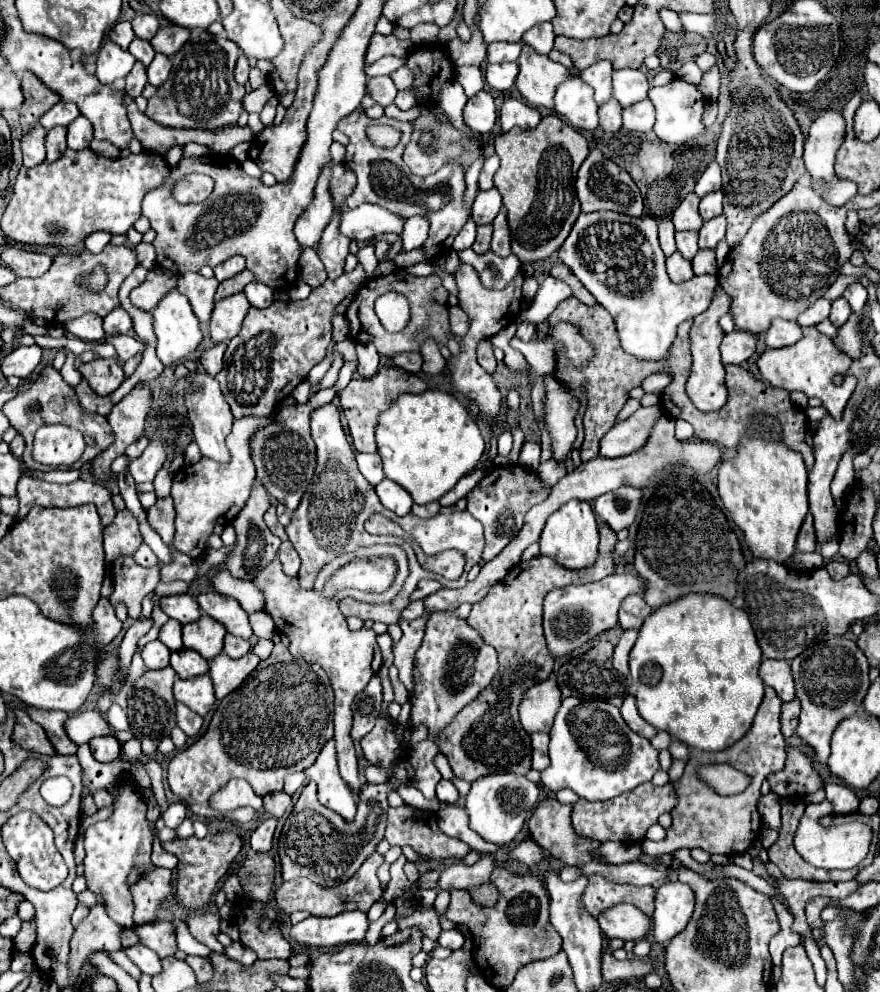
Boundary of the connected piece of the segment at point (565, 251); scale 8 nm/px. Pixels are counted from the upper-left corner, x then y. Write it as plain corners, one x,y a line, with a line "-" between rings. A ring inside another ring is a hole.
581,212
557,254
613,316
621,348
639,360
667,358
677,336
677,326
701,314
711,304
717,288
717,276
693,276
683,284
669,280
665,256
657,240
657,222
647,216
631,218
619,212

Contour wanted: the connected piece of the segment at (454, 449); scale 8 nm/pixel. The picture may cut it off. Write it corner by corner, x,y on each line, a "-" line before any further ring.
425,390
423,394
403,394
383,416
379,418
377,428
377,452
381,456
385,478
403,486
415,504
427,504
439,500
447,494
459,478
473,472
479,458
483,456
483,436
479,428
469,418
467,408
449,392
441,390

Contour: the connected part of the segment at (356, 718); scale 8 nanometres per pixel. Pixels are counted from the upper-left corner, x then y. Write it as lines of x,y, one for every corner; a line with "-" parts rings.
373,676
371,682
363,692
359,692
353,700
353,728
351,738
359,742
365,734
369,734
375,726
377,716
381,714
381,702
383,702
383,688
379,676

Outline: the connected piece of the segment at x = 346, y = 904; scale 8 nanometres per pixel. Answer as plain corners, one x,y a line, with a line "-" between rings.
373,852
363,866
355,872
355,876
351,876
351,880
333,886
333,888
323,888
307,878
297,878
297,880
289,880
274,892
274,899
284,914
290,916
295,910
307,910
311,916
337,916
345,910
369,910
381,896
383,896
383,888
381,882
377,878
377,868
383,864
383,856
379,852

